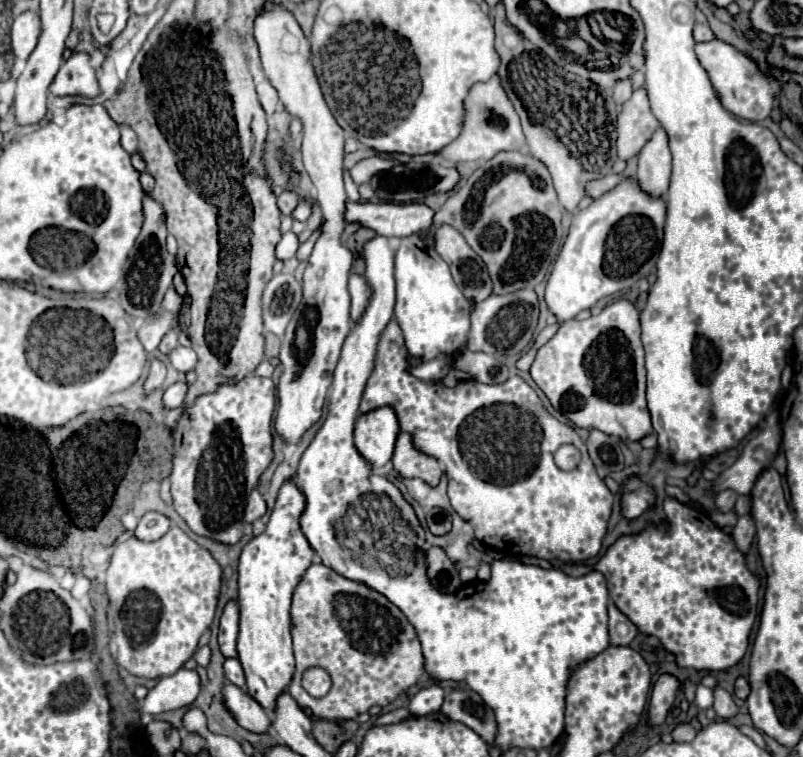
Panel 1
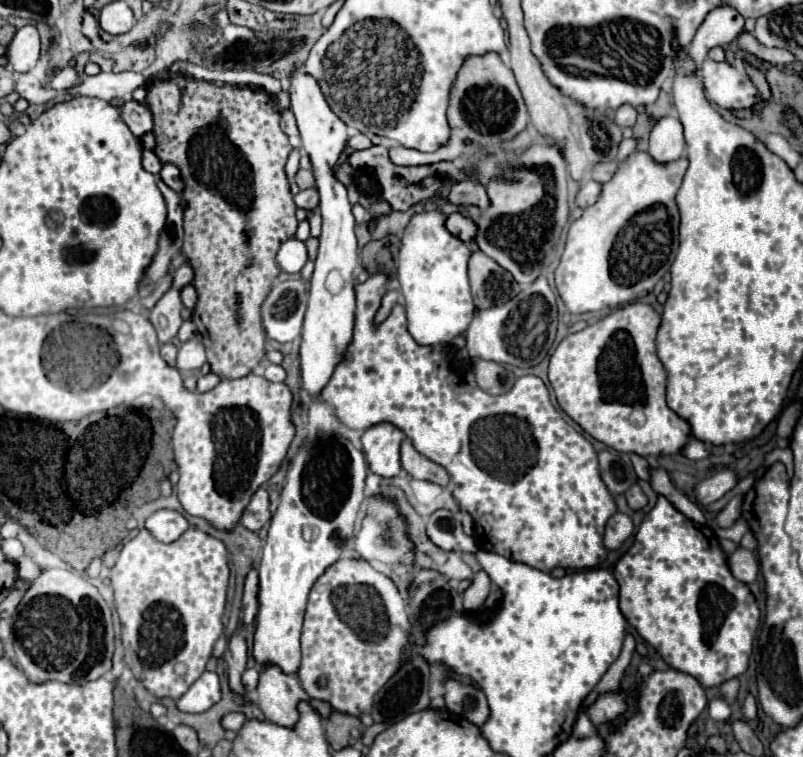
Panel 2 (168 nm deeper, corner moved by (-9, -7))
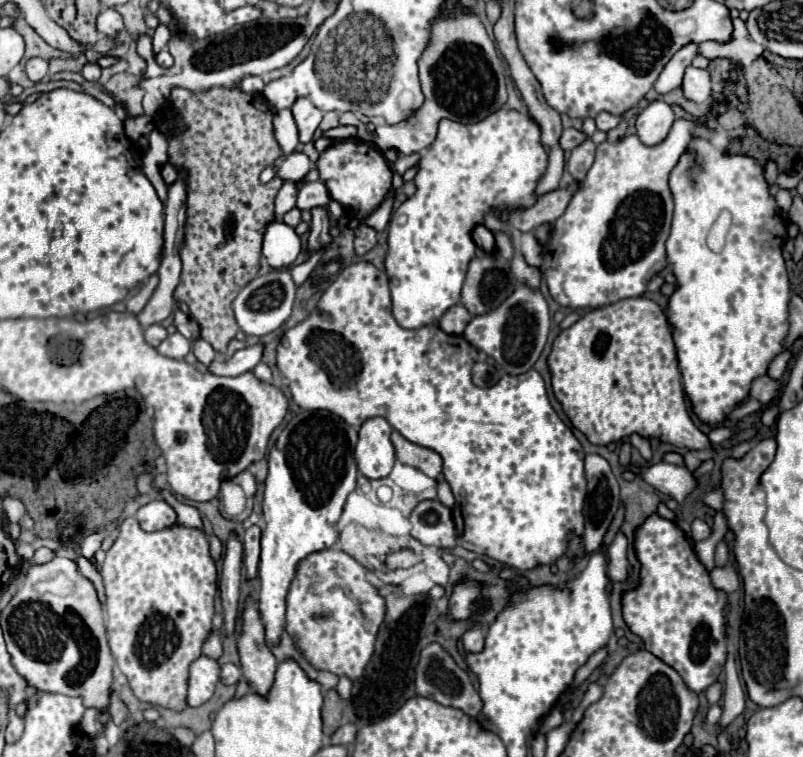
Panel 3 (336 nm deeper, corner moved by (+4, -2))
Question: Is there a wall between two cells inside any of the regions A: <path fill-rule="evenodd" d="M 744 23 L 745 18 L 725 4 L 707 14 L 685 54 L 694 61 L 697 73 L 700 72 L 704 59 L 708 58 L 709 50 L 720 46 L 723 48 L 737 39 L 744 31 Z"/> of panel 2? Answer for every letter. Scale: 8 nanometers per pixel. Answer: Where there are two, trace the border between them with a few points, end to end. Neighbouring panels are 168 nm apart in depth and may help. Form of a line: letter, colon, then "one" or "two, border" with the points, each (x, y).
A: one

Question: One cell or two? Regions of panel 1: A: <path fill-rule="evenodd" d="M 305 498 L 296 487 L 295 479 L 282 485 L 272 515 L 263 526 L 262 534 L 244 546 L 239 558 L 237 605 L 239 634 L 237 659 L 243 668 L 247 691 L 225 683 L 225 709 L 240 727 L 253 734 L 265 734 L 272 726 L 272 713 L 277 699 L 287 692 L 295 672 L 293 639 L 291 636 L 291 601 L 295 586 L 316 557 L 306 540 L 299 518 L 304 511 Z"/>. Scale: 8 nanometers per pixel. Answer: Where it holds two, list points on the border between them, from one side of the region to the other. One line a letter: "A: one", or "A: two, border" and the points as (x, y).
A: two, border (247, 691), (251, 697), (271, 714)

